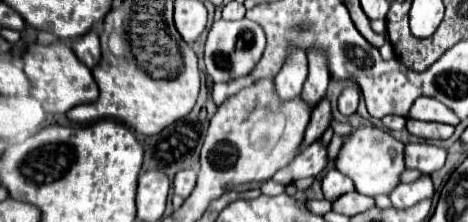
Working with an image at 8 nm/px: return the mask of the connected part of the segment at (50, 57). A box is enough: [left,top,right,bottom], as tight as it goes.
[22,40,98,114]

